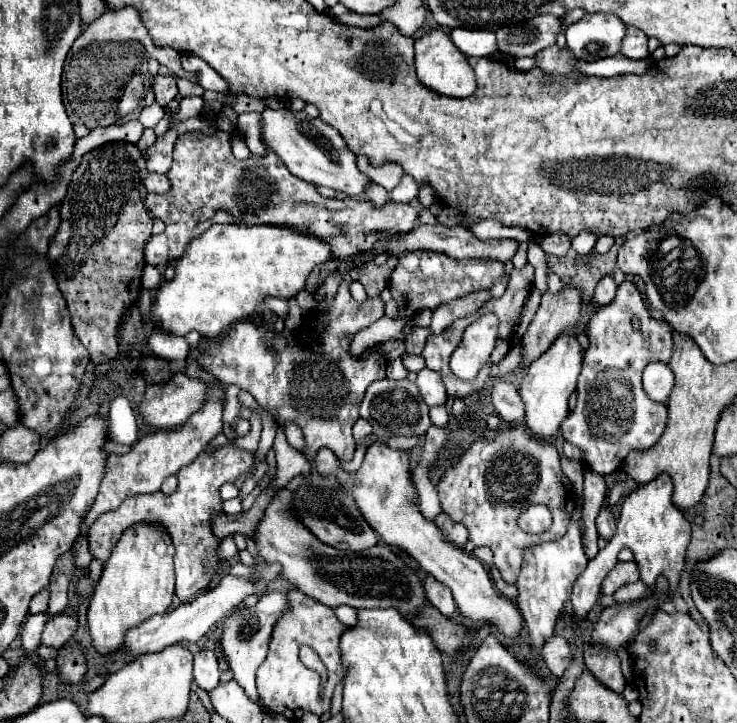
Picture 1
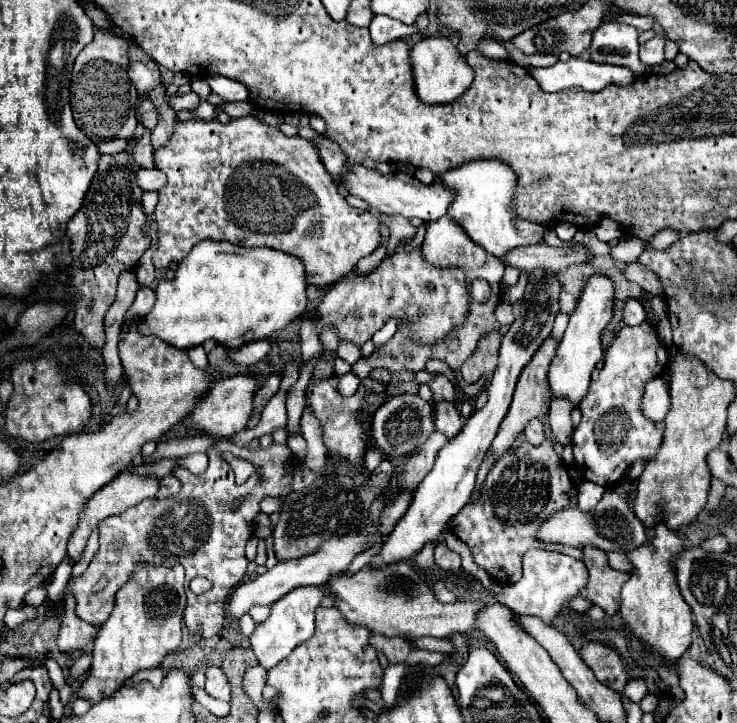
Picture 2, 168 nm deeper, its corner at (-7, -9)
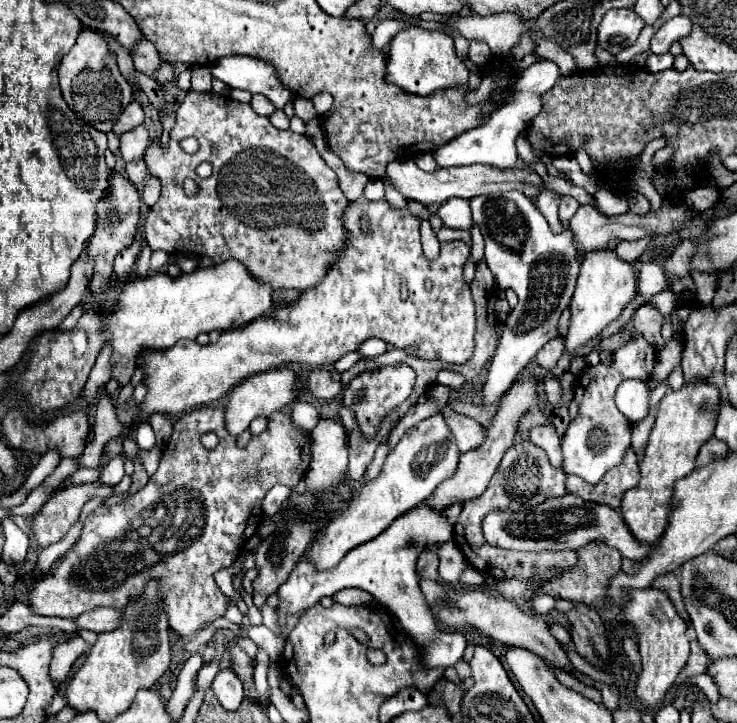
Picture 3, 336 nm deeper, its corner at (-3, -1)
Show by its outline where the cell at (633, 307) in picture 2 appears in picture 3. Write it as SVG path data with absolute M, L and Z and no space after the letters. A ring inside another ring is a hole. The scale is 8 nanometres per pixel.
M644 304L634 314L634 330L640 336L644 336L648 344L652 344L656 350L662 348L662 334L660 334L662 324L664 324L664 316L658 312L654 304Z

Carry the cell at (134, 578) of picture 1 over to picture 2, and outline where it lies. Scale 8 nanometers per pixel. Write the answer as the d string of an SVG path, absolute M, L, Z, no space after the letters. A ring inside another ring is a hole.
M136 564L130 580L116 592L116 606L110 618L98 630L92 648L92 670L78 696L100 702L106 696L112 696L134 672L160 666L166 652L176 650L180 644L184 606L186 594L182 566L168 568L162 564Z

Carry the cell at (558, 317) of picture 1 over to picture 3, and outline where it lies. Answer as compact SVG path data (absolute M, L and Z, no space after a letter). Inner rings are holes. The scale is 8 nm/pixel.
M526 378L526 380L514 384L514 386L508 390L508 394L506 394L504 400L502 400L502 406L500 406L498 414L494 416L494 420L492 420L492 424L490 424L490 428L488 428L488 436L486 436L486 440L484 440L484 444L482 444L480 448L472 450L472 452L462 454L460 464L458 464L458 472L456 472L450 480L442 482L442 484L436 488L436 492L426 500L426 502L428 502L428 508L432 508L434 512L444 512L444 510L450 508L452 504L472 500L472 498L480 496L480 494L488 488L488 482L492 480L492 476L494 476L494 472L496 472L496 468L498 468L498 464L500 464L504 452L514 444L518 420L528 412L528 408L530 408L530 406L534 404L534 400L536 400L536 384L538 384L538 380Z

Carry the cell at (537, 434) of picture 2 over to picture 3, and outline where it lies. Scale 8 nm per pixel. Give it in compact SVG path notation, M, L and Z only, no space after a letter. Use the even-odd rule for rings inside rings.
M544 424L544 426L532 428L530 430L530 442L540 446L548 454L550 464L554 468L560 468L560 464L562 464L562 450L560 450L560 438L556 434L554 424Z

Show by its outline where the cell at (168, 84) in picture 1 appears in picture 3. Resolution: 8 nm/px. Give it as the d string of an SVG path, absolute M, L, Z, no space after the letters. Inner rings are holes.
M130 102L128 108L118 116L112 132L120 136L120 134L124 134L124 132L128 132L128 130L132 130L136 126L140 126L142 122L144 122L144 112L142 112L140 104L138 102Z

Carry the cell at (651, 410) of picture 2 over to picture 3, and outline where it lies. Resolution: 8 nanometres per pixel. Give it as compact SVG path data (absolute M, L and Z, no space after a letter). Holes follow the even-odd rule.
M626 380L624 384L618 386L616 406L630 422L640 422L648 416L650 410L648 402L650 402L650 390L646 382Z

